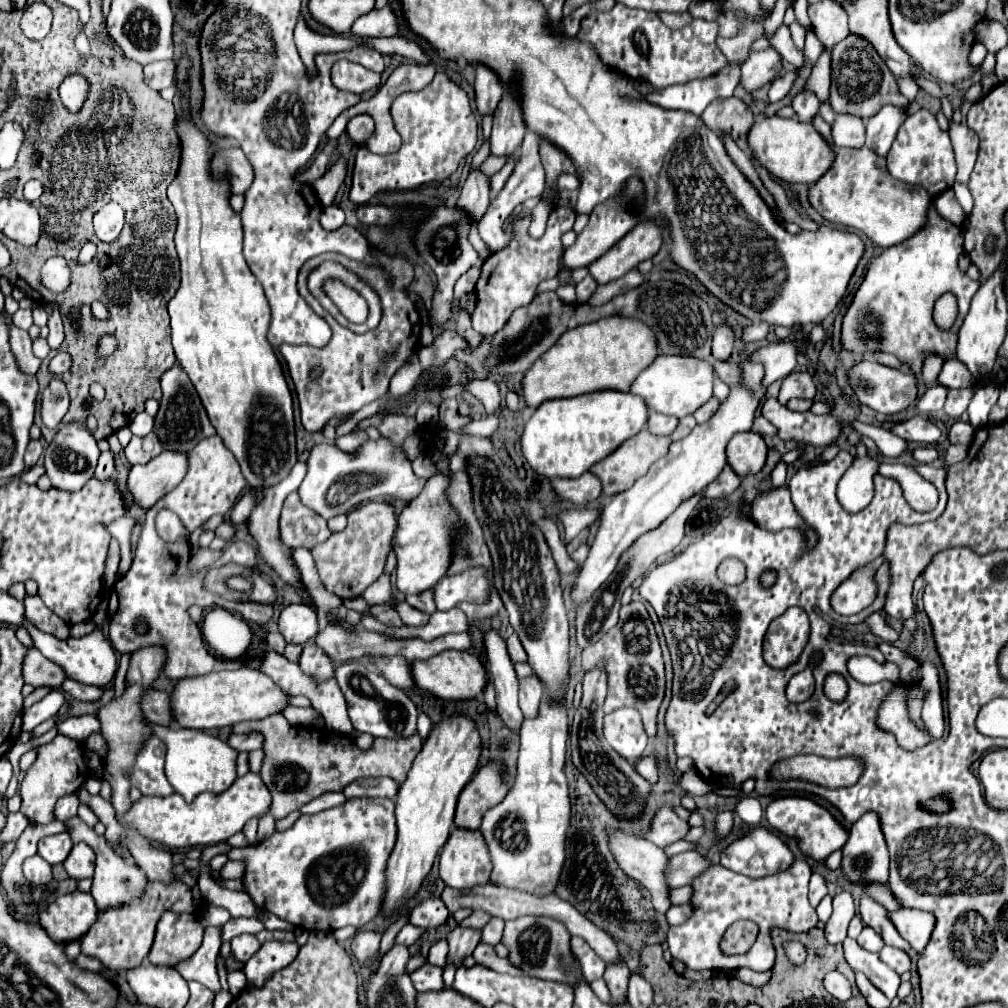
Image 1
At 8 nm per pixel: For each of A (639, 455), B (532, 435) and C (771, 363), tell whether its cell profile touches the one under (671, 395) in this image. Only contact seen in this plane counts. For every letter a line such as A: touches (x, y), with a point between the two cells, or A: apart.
A: apart
B: touches (642, 399)
C: apart

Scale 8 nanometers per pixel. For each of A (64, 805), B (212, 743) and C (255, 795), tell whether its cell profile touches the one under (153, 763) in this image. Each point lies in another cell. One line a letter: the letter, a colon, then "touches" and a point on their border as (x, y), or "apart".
A: apart
B: touches (164, 761)
C: touches (157, 796)

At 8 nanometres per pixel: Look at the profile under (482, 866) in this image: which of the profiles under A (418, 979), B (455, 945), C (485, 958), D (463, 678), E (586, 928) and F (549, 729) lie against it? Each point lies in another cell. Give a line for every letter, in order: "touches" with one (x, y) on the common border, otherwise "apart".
A: apart
B: apart
C: apart
D: apart
E: touches (466, 887)
F: touches (488, 853)

